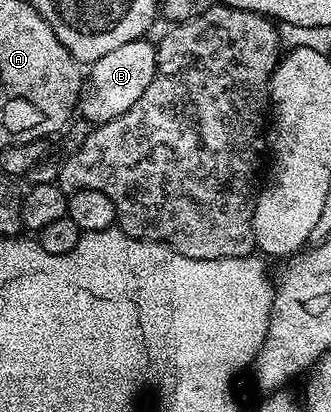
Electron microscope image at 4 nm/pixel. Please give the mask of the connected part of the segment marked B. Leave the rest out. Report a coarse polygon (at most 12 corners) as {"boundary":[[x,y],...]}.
{"boundary":[[141,37],[90,63],[77,110],[91,124],[129,112],[156,47]]}

